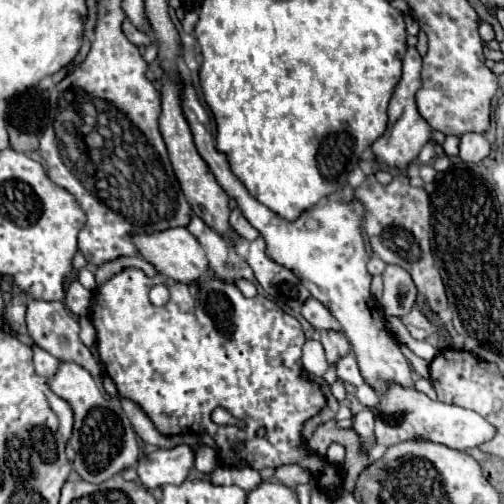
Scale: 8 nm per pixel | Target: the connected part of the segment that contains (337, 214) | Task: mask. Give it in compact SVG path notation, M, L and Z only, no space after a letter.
M185 84L183 88L183 112L191 124L191 132L199 154L209 164L211 172L215 174L217 182L227 192L227 196L237 200L237 206L243 212L243 216L249 220L249 224L259 230L259 234L267 244L267 256L273 258L277 264L289 268L299 278L299 282L311 292L311 296L317 298L341 322L351 342L351 350L359 362L363 378L375 388L377 394L385 390L383 384L385 380L393 380L403 386L413 386L409 362L399 350L399 342L385 328L383 310L377 304L369 302L375 298L369 292L371 274L367 272L367 260L365 260L367 252L361 236L365 206L361 206L361 202L357 202L355 198L351 202L325 198L315 208L303 212L297 220L287 222L285 218L277 216L261 202L257 202L245 190L239 178L231 172L227 156L223 152L217 152L215 148L215 140L209 132L209 116L205 108L199 104L195 90L189 84Z

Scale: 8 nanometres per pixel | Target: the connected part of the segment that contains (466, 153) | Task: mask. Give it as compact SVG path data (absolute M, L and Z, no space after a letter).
M465 134L461 136L461 144L459 144L459 156L463 162L481 162L483 158L487 158L491 152L489 142L485 140L483 134Z

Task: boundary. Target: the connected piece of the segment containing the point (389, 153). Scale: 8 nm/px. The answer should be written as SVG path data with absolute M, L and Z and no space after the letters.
M407 48L407 54L403 58L403 76L401 82L395 88L395 94L389 102L389 128L387 132L373 142L371 152L375 156L377 162L387 164L389 168L397 168L397 170L407 170L411 166L411 162L417 158L419 150L433 140L433 128L421 118L421 114L417 112L415 106L415 92L421 88L421 56L417 52L417 48Z

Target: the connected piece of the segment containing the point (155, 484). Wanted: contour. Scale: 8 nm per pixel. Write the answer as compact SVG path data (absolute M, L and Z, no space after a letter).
M179 444L169 450L155 450L137 462L137 474L145 488L153 490L165 484L181 484L187 480L195 462L195 446Z

